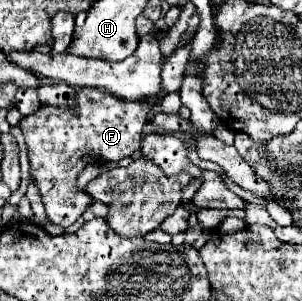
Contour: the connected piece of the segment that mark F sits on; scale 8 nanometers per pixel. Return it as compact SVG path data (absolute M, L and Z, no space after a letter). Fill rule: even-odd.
M77 90L77 112L55 106L41 106L35 114L29 114L21 120L21 132L25 136L25 144L29 150L31 170L35 170L35 180L39 184L39 192L43 196L47 218L61 228L69 228L93 202L85 192L77 190L77 170L83 170L87 164L97 160L121 160L131 156L141 148L141 134L147 124L147 114L153 106L137 106L137 102L121 102L121 98L113 98L113 94L105 94L105 90Z

